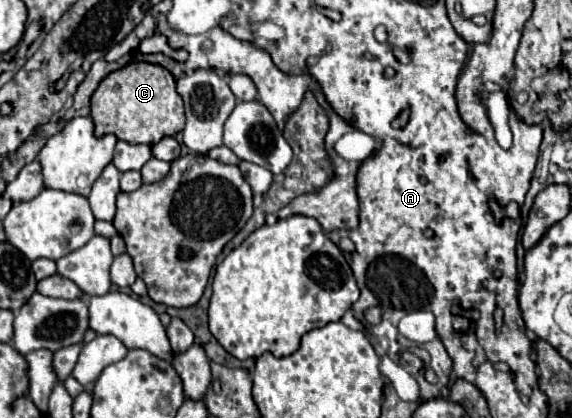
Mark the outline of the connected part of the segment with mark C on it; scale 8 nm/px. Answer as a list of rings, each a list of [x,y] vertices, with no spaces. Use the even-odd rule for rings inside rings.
[[[131,62],[105,80],[91,96],[91,118],[95,124],[95,136],[115,134],[129,144],[153,146],[165,136],[175,136],[185,126],[183,100],[175,90],[175,78],[159,64]]]

